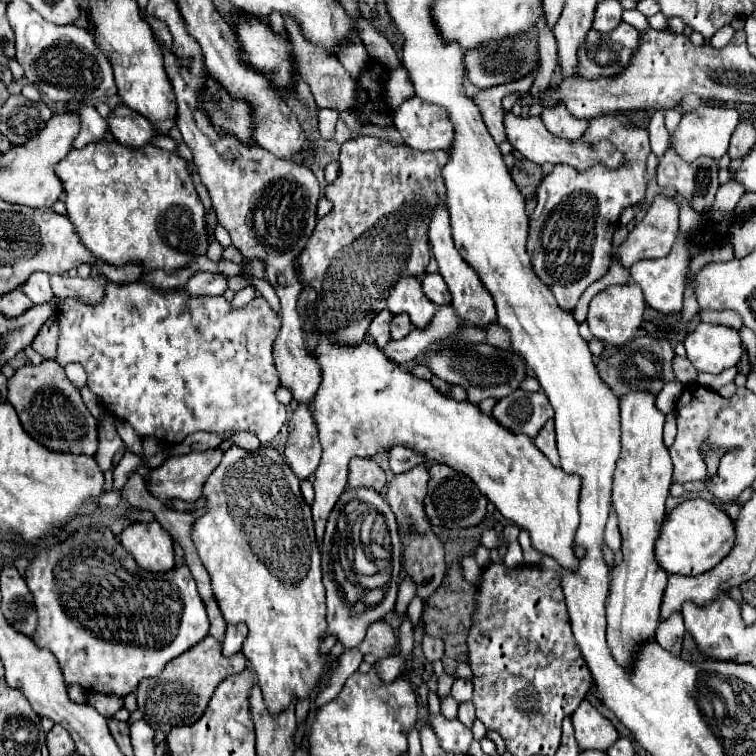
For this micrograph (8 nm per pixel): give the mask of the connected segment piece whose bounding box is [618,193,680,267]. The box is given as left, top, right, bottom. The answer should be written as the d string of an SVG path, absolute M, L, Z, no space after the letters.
M658 193L654 197L654 203L652 203L648 215L642 219L642 223L638 223L632 229L628 239L618 249L618 257L624 263L624 267L630 267L632 263L636 263L640 259L660 259L660 257L666 257L670 253L670 247L676 241L676 235L678 235L678 227L680 227L678 219L680 219L678 197L666 197L666 195Z

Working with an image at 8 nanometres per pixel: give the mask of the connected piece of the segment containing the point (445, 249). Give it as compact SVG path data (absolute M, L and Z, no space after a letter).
M440 199L432 211L430 217L430 225L428 225L428 239L432 245L432 253L438 261L438 271L444 277L450 293L452 293L452 305L456 309L456 313L460 313L460 317L470 323L470 325L480 325L486 327L488 323L492 323L496 319L496 307L494 307L494 299L490 297L488 289L484 287L484 283L480 281L480 275L476 273L476 269L472 265L468 265L462 255L458 253L454 241L452 241L452 231L450 231L450 221L448 221L448 209L446 203Z

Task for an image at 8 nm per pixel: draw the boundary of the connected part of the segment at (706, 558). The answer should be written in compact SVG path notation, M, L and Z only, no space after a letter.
M692 499L680 503L664 521L662 533L656 545L656 557L666 573L678 575L700 575L718 561L722 561L734 547L736 529L728 513L706 499Z

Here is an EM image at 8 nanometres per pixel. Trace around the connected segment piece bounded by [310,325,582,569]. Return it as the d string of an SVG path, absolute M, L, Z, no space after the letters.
M316 325L316 329L312 329L310 333L318 341L312 355L322 371L322 383L312 399L312 417L322 445L322 459L316 469L316 481L314 481L316 497L312 503L312 517L314 517L318 541L324 535L326 519L334 503L338 501L340 493L346 489L350 459L374 457L382 449L404 445L428 457L434 463L444 463L456 471L466 473L506 519L514 521L516 525L520 525L530 533L534 549L554 557L566 569L576 569L574 533L580 523L580 515L578 515L578 493L582 485L580 477L564 473L564 469L560 467L554 467L548 459L544 459L544 453L536 449L530 437L512 433L510 429L500 425L492 415L482 413L482 409L476 403L454 401L452 397L438 391L430 381L418 379L410 371L404 371L396 361L392 361L380 351L376 341L364 339L362 343L356 345L350 343L338 345L332 341L332 337L328 337L320 329L320 325Z

